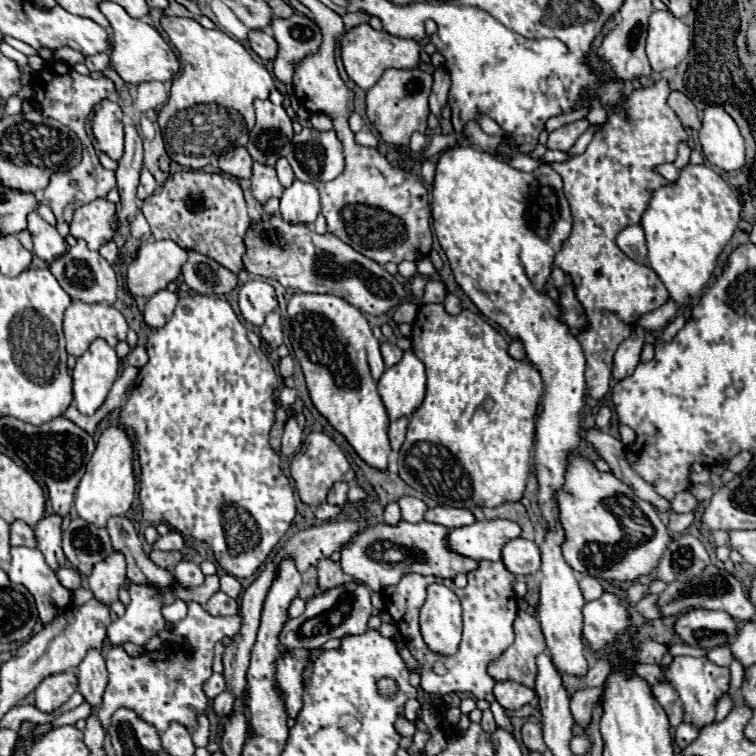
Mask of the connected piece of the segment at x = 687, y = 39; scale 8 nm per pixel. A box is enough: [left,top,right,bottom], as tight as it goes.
[647,12,691,72]

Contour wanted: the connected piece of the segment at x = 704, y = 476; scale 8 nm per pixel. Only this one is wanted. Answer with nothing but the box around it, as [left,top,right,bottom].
[691,464,711,484]

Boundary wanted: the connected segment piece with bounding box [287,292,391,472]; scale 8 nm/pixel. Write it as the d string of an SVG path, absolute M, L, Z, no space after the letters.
M295 292L287 304L287 314L293 328L293 352L299 360L311 400L321 416L341 432L363 462L385 472L389 464L389 416L377 392L377 382L371 376L367 362L365 340L371 328L365 316L347 300L331 294Z

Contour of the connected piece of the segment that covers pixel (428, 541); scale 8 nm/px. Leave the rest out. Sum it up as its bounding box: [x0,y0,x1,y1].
[341,520,477,592]

